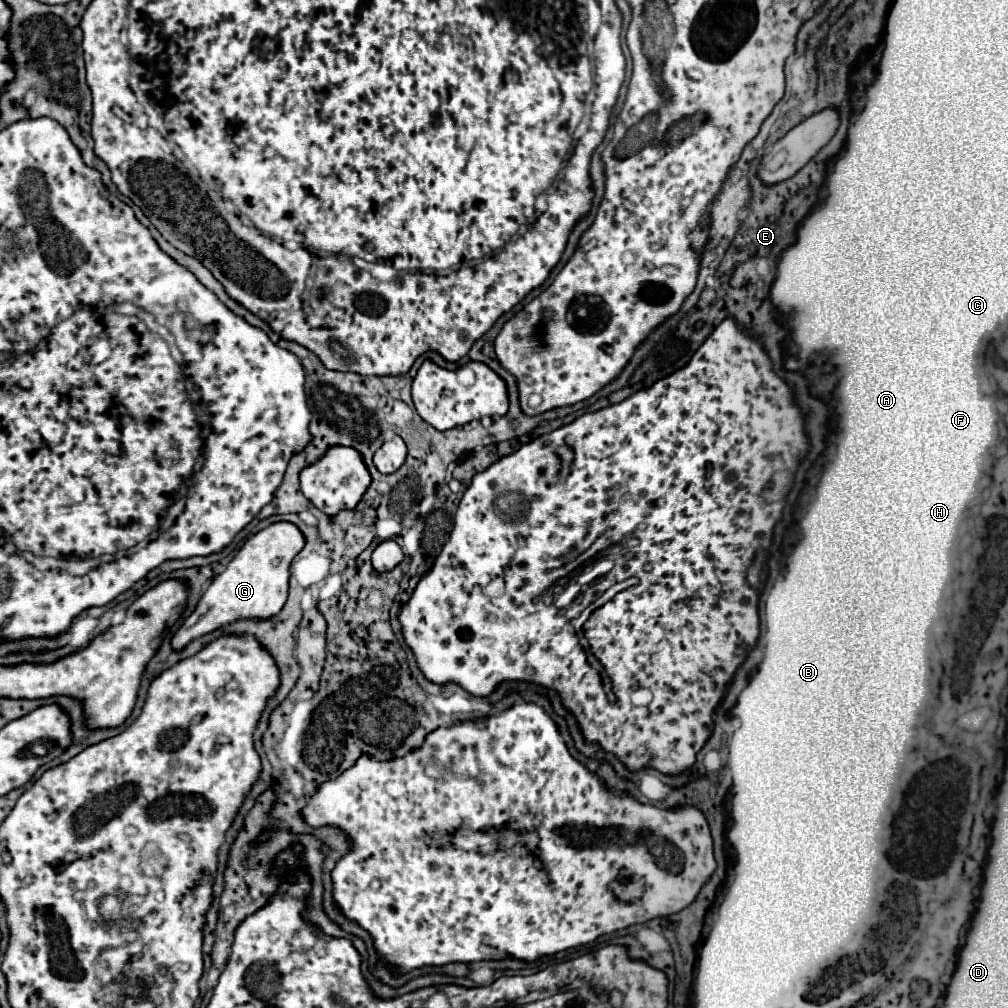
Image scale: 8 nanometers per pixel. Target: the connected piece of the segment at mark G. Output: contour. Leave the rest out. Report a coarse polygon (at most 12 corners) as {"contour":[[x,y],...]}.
{"contour":[[290,521],[252,535],[172,637],[276,615],[306,545]]}

